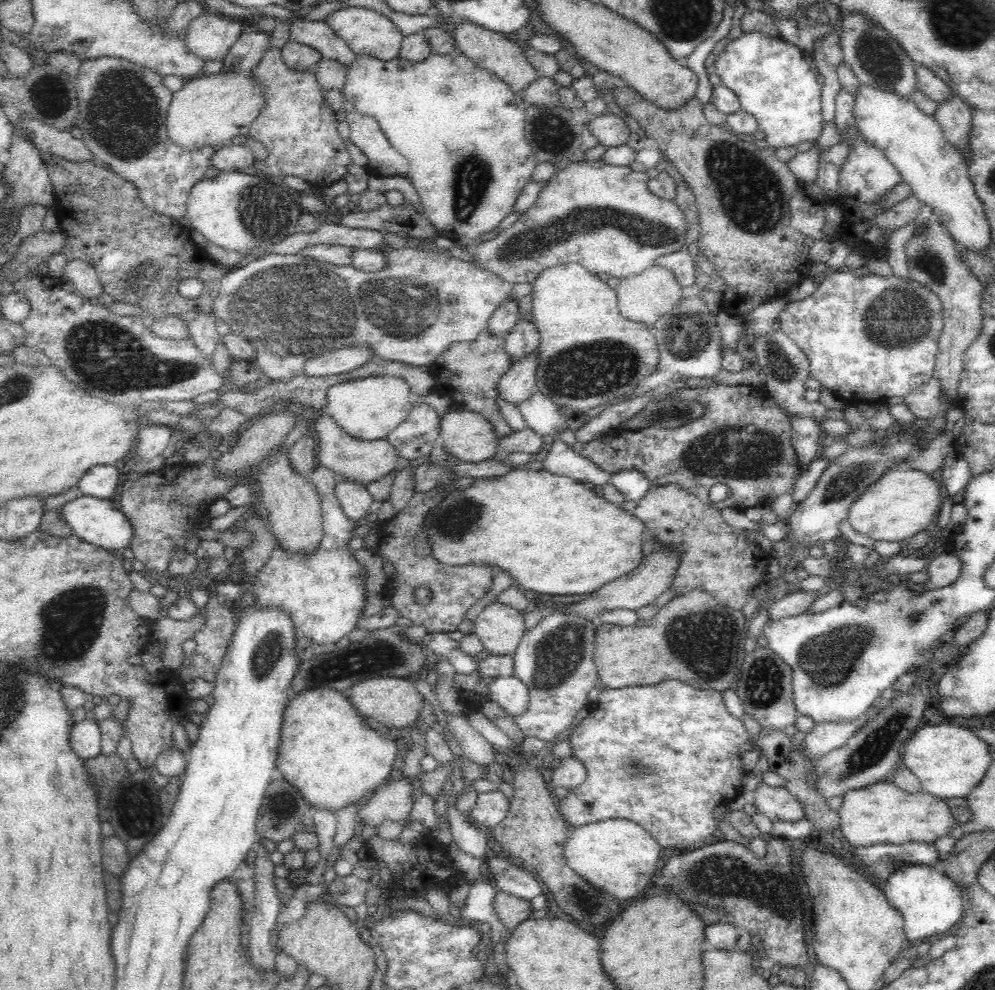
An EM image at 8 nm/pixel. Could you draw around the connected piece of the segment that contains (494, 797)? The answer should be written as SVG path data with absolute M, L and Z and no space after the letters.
M482 792L478 794L475 805L466 812L469 821L484 828L494 828L507 813L510 802L501 792Z

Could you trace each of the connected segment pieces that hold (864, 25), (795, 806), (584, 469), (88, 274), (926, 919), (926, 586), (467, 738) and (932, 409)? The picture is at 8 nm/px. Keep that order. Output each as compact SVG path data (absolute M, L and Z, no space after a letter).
M842 11L842 31L840 32L840 49L844 61L850 65L858 81L882 90L892 90L905 98L911 98L916 89L916 76L912 58L903 47L885 30L880 23L870 19L860 11Z
M763 782L756 787L753 795L751 796L751 802L756 807L757 812L767 816L773 823L781 820L782 822L794 822L795 820L804 817L804 813L798 799L794 797L784 787L770 787Z
M560 438L553 442L544 462L542 462L542 469L560 476L573 478L581 483L592 482L598 489L604 483L610 483L611 477L611 474L604 472L589 458L580 456Z
M67 259L63 274L63 280L72 282L76 292L92 301L103 292L96 271L83 260Z
M906 864L904 868L896 870L881 889L890 906L902 915L904 934L910 948L914 948L914 944L910 944L914 940L919 943L955 931L964 916L963 887L944 872L934 871L931 866Z
M943 553L934 558L925 569L928 580L924 584L916 584L922 589L921 596L929 591L952 584L959 576L960 558L954 554Z
M446 710L443 713L445 714L446 726L461 746L464 756L478 764L495 766L492 761L495 757L492 755L492 751L494 754L496 751L491 748L486 739L474 727L470 726L466 716L463 714L454 715Z
M932 378L928 384L916 388L904 397L903 404L908 407L911 415L917 419L935 419L941 406L941 390L939 382Z

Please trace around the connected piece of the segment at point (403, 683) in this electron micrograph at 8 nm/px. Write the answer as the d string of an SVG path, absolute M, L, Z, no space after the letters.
M374 677L357 680L344 692L345 697L361 716L369 716L386 724L390 729L404 729L419 718L423 708L423 697L409 682L402 677Z

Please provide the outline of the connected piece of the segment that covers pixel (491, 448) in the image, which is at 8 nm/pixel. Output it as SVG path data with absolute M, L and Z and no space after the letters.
M449 410L439 418L439 446L458 461L480 462L497 452L491 424L470 410Z

